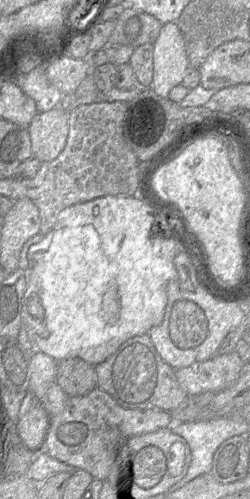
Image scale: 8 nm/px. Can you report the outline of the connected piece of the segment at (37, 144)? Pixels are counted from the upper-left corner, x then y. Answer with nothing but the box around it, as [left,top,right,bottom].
[28,106,69,163]

